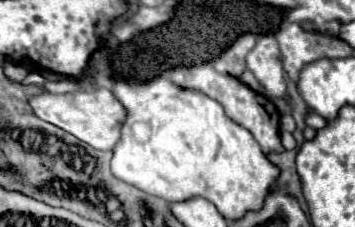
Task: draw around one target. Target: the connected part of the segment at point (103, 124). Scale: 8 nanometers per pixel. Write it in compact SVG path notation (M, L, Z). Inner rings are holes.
M108 88L82 90L76 96L56 96L50 92L42 92L30 98L30 106L38 118L74 134L96 150L112 150L118 144L122 122L126 120L126 110L122 110L122 104L118 102L118 98L114 98L114 94L110 94Z

